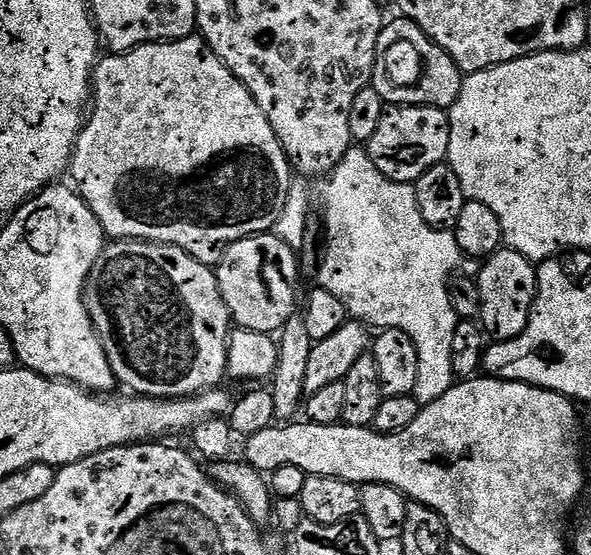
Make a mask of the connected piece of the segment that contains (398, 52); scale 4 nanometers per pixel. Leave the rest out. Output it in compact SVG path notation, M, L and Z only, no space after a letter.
M406 18L384 23L377 38L377 58L371 75L371 84L381 98L391 106L416 104L426 108L450 110L461 94L464 73L449 58L441 46L437 46L417 26Z

